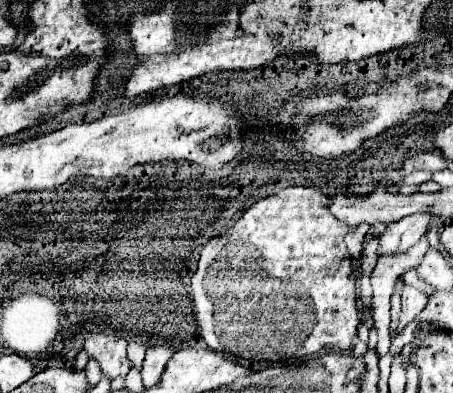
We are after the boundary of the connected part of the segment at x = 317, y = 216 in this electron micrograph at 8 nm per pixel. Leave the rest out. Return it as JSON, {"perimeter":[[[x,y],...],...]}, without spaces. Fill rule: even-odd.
{"perimeter":[[[309,186],[283,188],[247,208],[233,228],[202,246],[197,270],[191,278],[193,310],[207,346],[221,356],[239,356],[263,362],[311,356],[325,346],[347,350],[361,322],[355,282],[351,278],[353,258],[343,242],[347,232],[349,226],[327,210],[325,194]],[[241,304],[247,304],[247,328],[245,314],[243,322],[237,314]]]}

